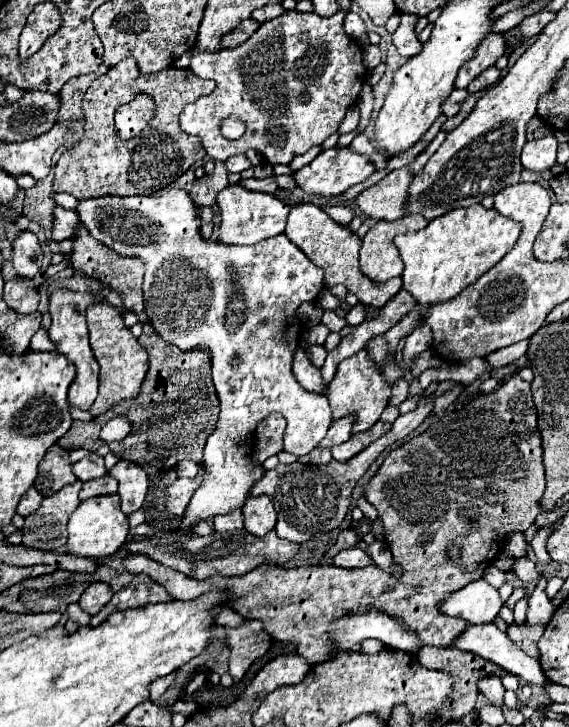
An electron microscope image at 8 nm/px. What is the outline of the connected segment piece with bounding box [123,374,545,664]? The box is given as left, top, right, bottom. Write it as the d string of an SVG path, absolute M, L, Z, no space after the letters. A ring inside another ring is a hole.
M515 374L515 376L511 376L509 380L505 380L495 392L491 392L491 394L479 394L475 400L467 402L461 410L455 410L455 412L451 412L451 414L439 418L437 422L433 422L433 424L427 428L427 432L423 432L423 434L419 434L419 436L415 436L415 438L411 438L409 442L405 442L405 444L399 446L399 448L393 448L393 450L385 456L385 460L383 460L383 464L379 466L379 470L375 472L375 476L363 486L363 496L365 496L367 502L371 502L371 504L377 508L377 512L379 512L379 520L383 522L383 528L385 528L385 542L387 542L387 546L389 546L389 550L391 550L391 554L393 554L393 560L403 568L403 578L401 578L401 580L391 578L387 572L383 572L383 570L377 568L377 566L365 566L365 568L359 568L359 570L347 570L347 568L337 568L337 566L297 566L297 568L261 566L261 568L255 568L255 570L251 570L249 574L237 576L237 578L221 578L221 576L215 576L215 578L207 578L207 580L193 580L193 578L189 578L189 576L183 576L183 574L177 572L177 570L171 570L171 568L165 568L163 564L157 564L157 562L151 560L149 556L141 556L141 554L127 556L123 564L125 564L125 568L127 568L129 572L133 572L133 574L143 572L143 574L147 574L149 578L153 578L155 582L159 582L175 600L185 600L185 602L189 602L189 600L195 600L195 598L203 596L205 592L211 592L213 588L219 588L221 592L227 592L227 600L225 600L225 602L227 602L227 606L229 606L231 610L235 610L237 614L241 614L241 616L247 618L247 620L259 620L259 622L263 624L263 628L265 628L275 640L281 640L281 642L285 642L285 644L295 644L295 646L297 646L297 654L301 654L305 660L309 660L309 664L319 664L319 662L325 662L325 660L329 660L329 658L333 656L333 654L331 654L331 642L329 642L327 630L329 630L329 622L331 622L335 616L341 616L341 614L351 612L351 610L365 610L365 608L369 608L369 606L379 608L379 610L383 610L383 612L387 612L387 614L391 614L391 616L399 616L399 618L403 620L403 624L407 624L409 628L413 628L413 630L421 636L421 642L423 642L423 644L447 648L447 646L451 646L453 636L457 636L457 632L461 632L461 628L467 628L467 624L465 624L465 620L461 620L461 618L451 618L451 616L443 614L443 612L439 610L439 602L441 602L445 596L449 596L449 592L457 592L459 588L467 586L469 582L473 582L473 580L477 580L477 578L483 578L485 568L491 566L493 560L497 558L497 554L503 550L507 534L509 534L509 532L515 532L515 530L525 532L525 530L535 522L537 514L541 512L541 510L537 508L537 502L539 502L541 496L543 496L543 490L545 490L545 468L543 468L543 464L541 464L541 436L539 436L539 432L537 432L537 412L535 412L533 398L531 398L531 386L529 386L529 382L521 380L521 378ZM449 542L453 542L453 544L457 544L457 546L461 548L461 558L459 558L457 562L453 562L453 560L449 560L449 558L445 556L445 548L449 546Z

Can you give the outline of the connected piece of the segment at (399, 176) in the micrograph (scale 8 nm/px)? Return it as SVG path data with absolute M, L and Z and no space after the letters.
M441 130L435 140L409 164L399 170L389 172L381 182L365 188L361 194L355 196L355 204L361 210L361 214L375 218L375 220L397 220L403 216L403 202L405 192L409 188L409 180L425 166L427 158L443 144L447 138L447 132Z

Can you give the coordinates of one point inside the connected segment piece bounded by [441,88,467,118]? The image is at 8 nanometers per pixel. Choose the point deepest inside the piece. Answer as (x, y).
(450, 107)

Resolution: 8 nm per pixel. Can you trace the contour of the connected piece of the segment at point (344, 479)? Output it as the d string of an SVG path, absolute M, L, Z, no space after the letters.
M431 400L427 402L421 402L413 412L407 412L407 414L401 414L395 422L393 422L393 428L381 436L379 440L375 440L373 444L369 444L365 450L361 450L357 456L353 456L351 460L347 462L337 462L337 460L331 460L329 464L325 466L305 466L305 464L299 464L299 462L293 462L293 464L279 464L277 468L273 470L267 470L263 474L261 480L257 480L251 488L251 496L259 496L259 494L267 494L277 512L279 512L279 528L275 528L277 536L285 538L285 540L291 540L291 542L307 542L307 540L313 540L321 534L327 534L335 528L339 528L341 520L345 518L347 510L349 510L349 498L351 498L351 492L357 484L357 480L365 474L365 470L369 468L369 464L389 446L393 444L395 440L401 440L405 438L409 432L413 432L431 412Z

